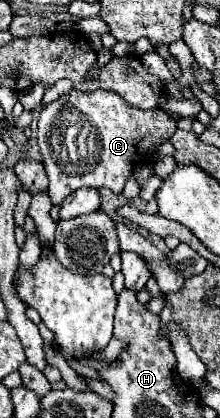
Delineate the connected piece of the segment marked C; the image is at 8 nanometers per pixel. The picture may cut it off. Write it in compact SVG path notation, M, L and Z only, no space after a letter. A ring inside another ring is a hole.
M69 90L47 104L39 116L37 144L49 176L51 202L61 204L67 194L83 186L105 186L115 194L121 194L133 168L141 162L151 162L153 150L169 142L175 130L177 122L159 108L133 108L109 90Z

